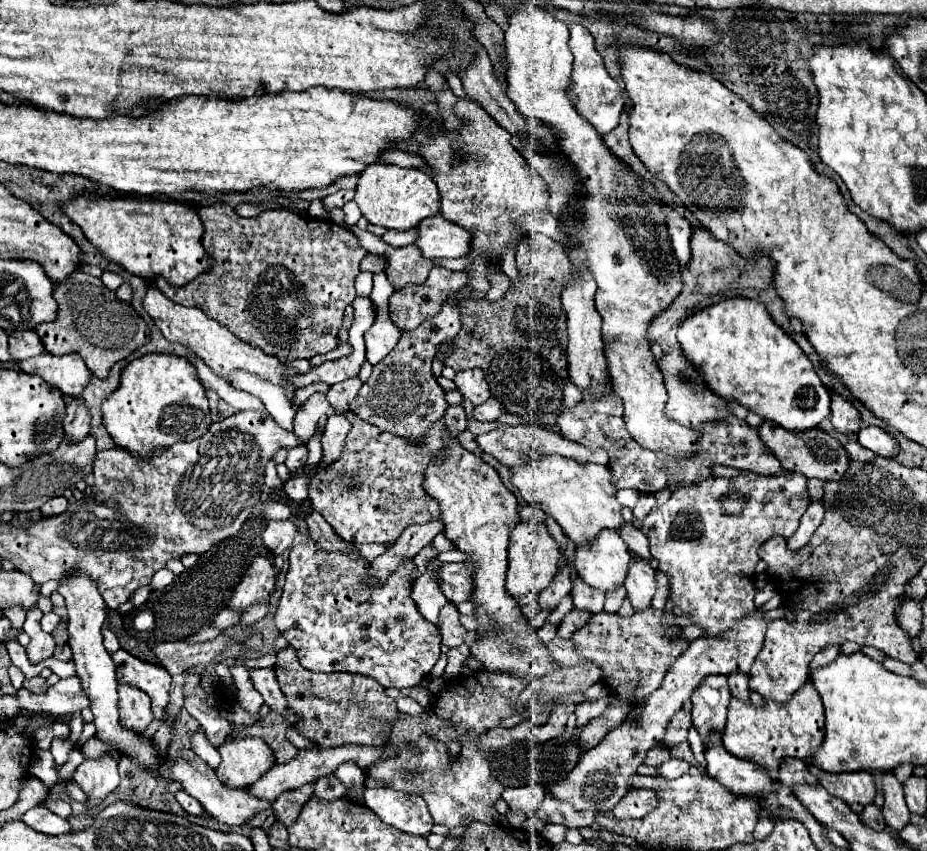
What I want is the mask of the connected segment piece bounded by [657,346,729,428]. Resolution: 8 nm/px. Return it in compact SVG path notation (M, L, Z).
M679 346L671 348L661 360L657 360L657 368L661 368L661 372L665 376L665 386L667 386L667 394L669 394L669 400L665 404L665 414L671 420L675 420L683 426L689 424L691 428L699 428L707 420L721 420L723 416L729 414L727 400L721 396L715 396L715 392L707 388L705 380L701 378L697 368L687 360L687 356L683 354L683 350Z

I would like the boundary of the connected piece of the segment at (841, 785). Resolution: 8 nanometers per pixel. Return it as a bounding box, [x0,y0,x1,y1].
[811,766,875,812]

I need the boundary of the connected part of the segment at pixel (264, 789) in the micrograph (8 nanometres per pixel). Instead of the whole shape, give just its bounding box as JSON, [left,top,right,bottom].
[245,744,393,804]

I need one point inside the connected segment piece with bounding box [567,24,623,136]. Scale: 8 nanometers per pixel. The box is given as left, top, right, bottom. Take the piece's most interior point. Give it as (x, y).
(596, 96)

